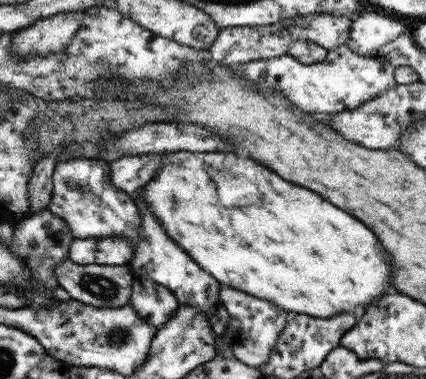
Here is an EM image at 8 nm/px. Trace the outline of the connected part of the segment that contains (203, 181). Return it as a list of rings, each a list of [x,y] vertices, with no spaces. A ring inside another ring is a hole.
[[[233,151],[173,152],[173,154],[164,156],[162,160],[164,160],[165,170],[169,170],[169,172],[157,173],[147,184],[144,184],[141,188],[142,198],[148,209],[161,222],[160,225],[163,227],[165,234],[174,242],[179,242],[179,246],[205,272],[209,272],[215,280],[219,280],[223,286],[229,284],[231,288],[237,288],[237,290],[251,294],[251,296],[268,300],[279,308],[285,309],[285,312],[289,315],[305,314],[306,316],[324,319],[333,317],[335,314],[339,316],[339,312],[355,312],[355,310],[359,310],[359,306],[361,308],[369,306],[373,300],[383,296],[385,284],[391,284],[391,280],[389,280],[389,274],[391,274],[389,258],[385,256],[385,250],[381,248],[381,244],[377,244],[377,238],[373,236],[373,232],[369,232],[369,228],[365,228],[357,218],[349,216],[347,212],[341,212],[341,208],[329,204],[327,200],[323,200],[315,192],[311,192],[307,188],[301,188],[301,186],[295,186],[295,184],[279,178],[269,168],[265,168],[265,166],[253,162],[253,160],[241,158],[241,156],[233,154]]]

